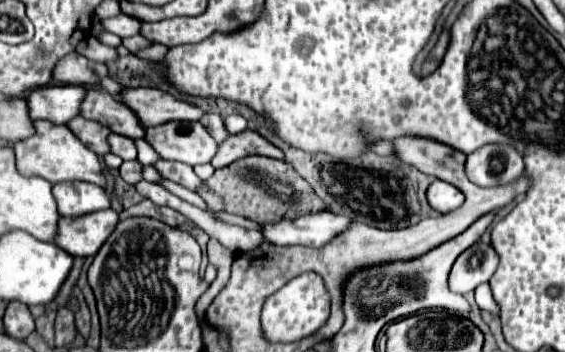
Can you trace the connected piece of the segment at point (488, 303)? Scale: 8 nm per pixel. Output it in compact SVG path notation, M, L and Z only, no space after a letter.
M483 283L476 288L476 304L478 304L482 310L488 310L497 316L499 315L498 305L493 299L488 283Z

